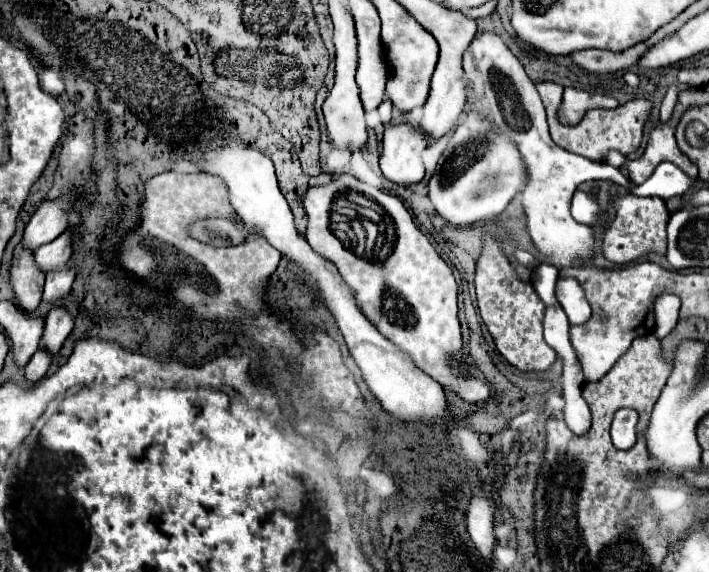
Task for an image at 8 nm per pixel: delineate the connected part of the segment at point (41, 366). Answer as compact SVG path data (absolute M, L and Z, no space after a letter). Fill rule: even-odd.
M40 346L40 348L36 350L36 354L30 358L30 362L24 366L26 378L28 378L30 382L38 382L38 380L46 374L50 362L52 362L52 354L50 354L44 346Z

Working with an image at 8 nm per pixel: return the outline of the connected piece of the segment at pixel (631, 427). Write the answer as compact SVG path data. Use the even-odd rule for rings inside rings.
M618 410L612 420L612 442L616 448L632 448L636 444L636 410Z

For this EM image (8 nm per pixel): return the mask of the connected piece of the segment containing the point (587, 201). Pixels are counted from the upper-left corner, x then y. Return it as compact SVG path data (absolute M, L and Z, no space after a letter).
M576 190L572 198L572 218L580 224L594 224L598 220L598 200L588 192Z

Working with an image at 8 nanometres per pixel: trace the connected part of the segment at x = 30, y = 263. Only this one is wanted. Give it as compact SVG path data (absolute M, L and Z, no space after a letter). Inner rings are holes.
M16 246L14 258L12 258L10 282L16 294L16 302L22 310L34 312L34 308L40 304L42 290L44 290L44 278L46 274L34 262L34 252L24 250L22 246Z

